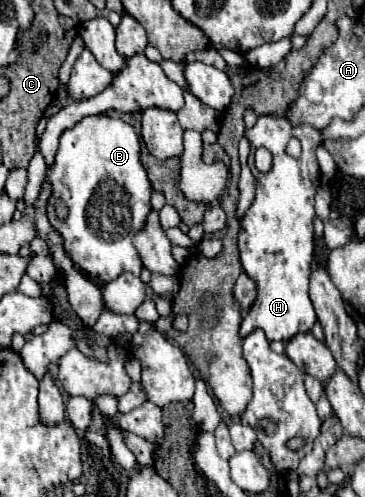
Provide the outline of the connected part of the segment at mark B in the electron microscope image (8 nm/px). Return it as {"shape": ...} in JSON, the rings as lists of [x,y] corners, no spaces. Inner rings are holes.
{"shape":[[[106,114],[86,116],[70,130],[62,132],[60,148],[54,166],[48,170],[48,180],[52,184],[52,196],[48,200],[48,218],[54,230],[62,236],[64,248],[70,258],[86,270],[90,276],[98,276],[104,284],[118,278],[122,272],[132,272],[140,276],[142,260],[132,244],[134,232],[144,226],[144,218],[150,206],[150,180],[140,162],[140,140],[136,130],[120,118],[110,118]],[[62,200],[68,208],[66,218],[56,216],[56,202]]]}

